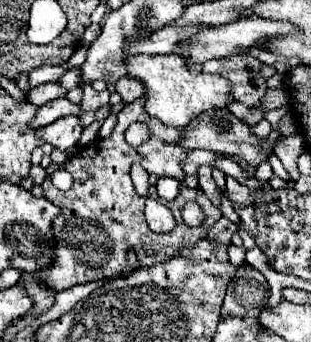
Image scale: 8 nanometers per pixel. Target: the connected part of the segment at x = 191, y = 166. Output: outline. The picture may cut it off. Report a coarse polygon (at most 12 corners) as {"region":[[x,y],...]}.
{"region":[[195,149],[183,163],[185,185],[197,187],[197,167],[211,165],[219,153]]}

